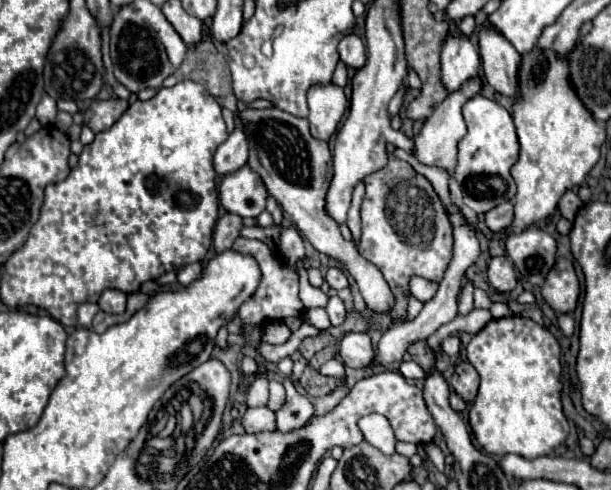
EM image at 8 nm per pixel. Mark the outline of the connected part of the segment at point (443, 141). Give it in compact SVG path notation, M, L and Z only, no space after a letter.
M475 78L471 82L467 82L467 86L463 86L463 90L449 94L435 110L433 114L425 120L421 132L417 136L413 136L413 156L421 162L421 164L429 164L429 166L443 166L449 174L451 174L451 199L456 206L459 206L465 214L465 218L475 226L477 224L477 214L473 210L467 210L467 206L463 206L463 198L459 194L459 184L453 180L453 168L455 168L455 158L457 158L457 142L459 138L467 132L465 128L465 120L461 116L461 106L465 104L465 100L469 100L471 96L479 94L481 90L481 80Z

